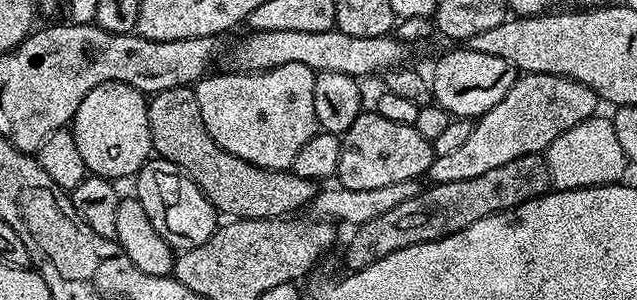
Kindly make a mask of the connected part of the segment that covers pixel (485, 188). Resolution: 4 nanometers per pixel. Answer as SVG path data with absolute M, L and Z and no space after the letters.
M541 154L519 156L519 160L499 164L499 168L491 168L491 172L483 172L483 176L471 176L471 180L430 185L384 216L356 227L345 246L345 262L350 271L362 270L383 260L383 256L391 256L391 252L443 240L455 232L463 232L463 228L471 228L478 220L514 210L519 204L527 204L527 200L535 200L550 190L549 169Z

